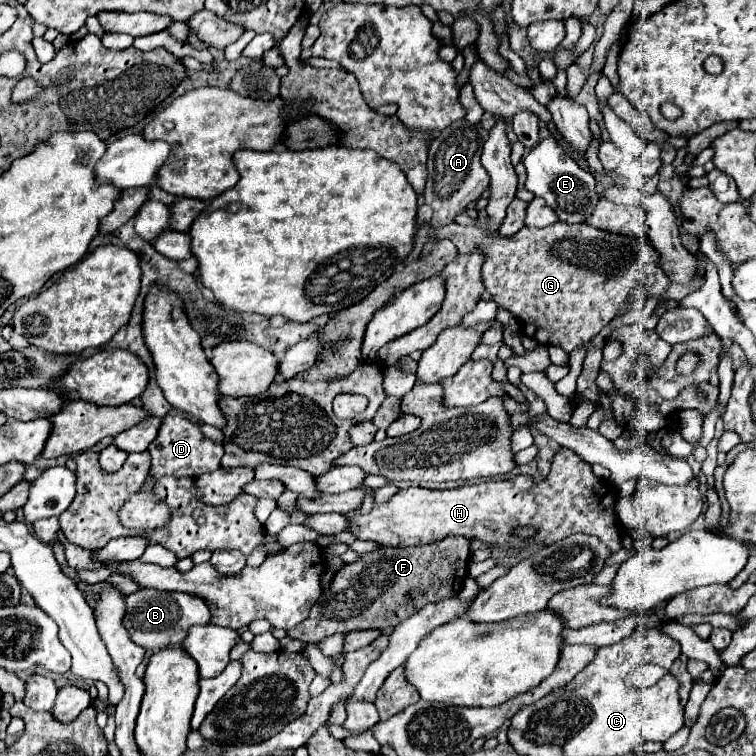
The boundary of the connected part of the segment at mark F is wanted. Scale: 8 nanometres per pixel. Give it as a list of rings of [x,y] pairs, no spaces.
[[[449,537],[441,539],[437,543],[421,545],[421,547],[385,547],[381,545],[373,553],[365,553],[359,557],[359,561],[345,565],[341,571],[335,573],[331,585],[327,591],[321,593],[317,603],[313,605],[309,619],[305,623],[293,627],[293,631],[287,631],[287,637],[299,639],[303,643],[319,643],[323,637],[329,637],[333,633],[345,633],[355,629],[387,629],[395,627],[397,623],[405,621],[409,615],[413,615],[417,609],[417,601],[409,601],[407,593],[413,589],[425,589],[427,591],[427,603],[435,603],[439,599],[447,599],[457,595],[461,591],[461,583],[467,577],[467,555],[469,555],[471,541],[465,537]]]

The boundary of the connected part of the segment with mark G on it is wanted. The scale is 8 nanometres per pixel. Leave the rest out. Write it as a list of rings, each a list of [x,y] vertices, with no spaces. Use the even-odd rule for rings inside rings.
[[[449,223],[439,229],[429,229],[429,237],[451,239],[459,253],[471,253],[477,245],[481,251],[485,251],[485,265],[483,265],[483,285],[487,293],[493,297],[497,305],[503,305],[509,309],[517,321],[521,323],[521,331],[535,339],[541,345],[559,345],[567,353],[579,349],[581,345],[587,345],[621,309],[621,305],[627,301],[629,293],[637,285],[647,285],[647,291],[651,297],[661,295],[671,281],[657,265],[657,253],[651,249],[649,243],[639,243],[633,237],[613,235],[607,231],[599,231],[589,225],[569,225],[569,223],[553,223],[543,229],[523,227],[513,237],[489,237],[483,229],[477,225],[457,225]]]

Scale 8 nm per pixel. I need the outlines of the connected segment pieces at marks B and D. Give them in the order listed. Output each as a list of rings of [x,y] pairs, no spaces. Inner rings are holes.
[[[139,589],[125,597],[125,629],[133,643],[147,647],[149,651],[159,651],[165,647],[177,647],[183,643],[187,629],[191,625],[207,625],[211,611],[203,599],[189,593],[169,593],[157,589]]]
[[[167,415],[161,423],[157,439],[149,445],[149,455],[151,455],[151,463],[153,463],[151,473],[155,479],[163,477],[163,475],[197,479],[199,475],[221,467],[219,463],[221,463],[223,447],[221,447],[221,443],[207,439],[201,433],[201,429],[195,423],[191,423],[189,419],[183,419],[179,415]]]

